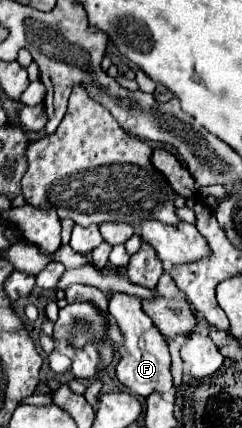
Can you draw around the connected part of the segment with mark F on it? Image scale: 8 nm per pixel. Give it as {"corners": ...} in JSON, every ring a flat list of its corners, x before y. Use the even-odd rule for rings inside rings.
{"corners":[[111,292,109,294,109,312,117,320,121,332,123,332,123,338,125,338,125,348,129,352,129,356,123,356,117,364,119,382,123,386,127,386,133,394,143,396,143,398,147,398,151,392,163,394,163,392,171,390,171,386,173,386,171,372,169,372,171,356,169,356,167,338,159,332,159,328,155,328,155,324,143,312,141,300,137,296]]}

